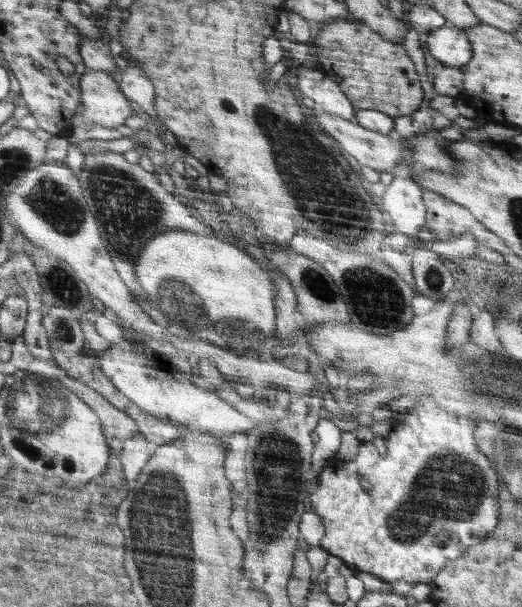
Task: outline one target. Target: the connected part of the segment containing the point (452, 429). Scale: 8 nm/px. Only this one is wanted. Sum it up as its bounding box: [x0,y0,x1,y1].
[312,398,500,585]

